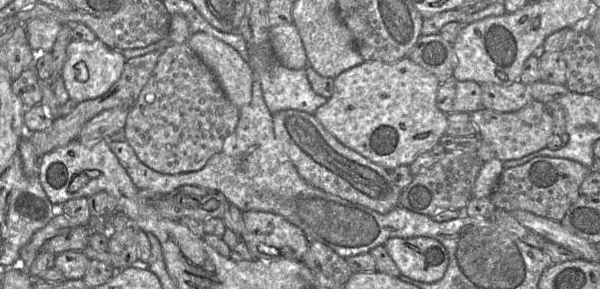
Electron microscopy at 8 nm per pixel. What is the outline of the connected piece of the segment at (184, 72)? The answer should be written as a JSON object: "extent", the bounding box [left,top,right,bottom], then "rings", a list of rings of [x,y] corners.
{"extent":[123,43,239,174],"rings":[[[188,43],[171,44],[160,55],[147,83],[130,108],[123,131],[137,158],[163,174],[202,169],[235,130],[239,109],[225,95],[209,67]]]}

